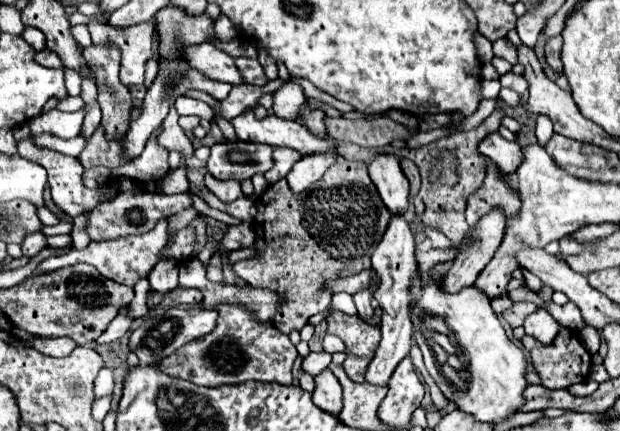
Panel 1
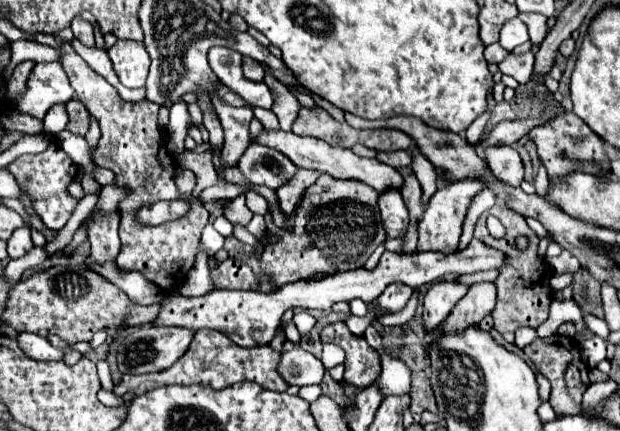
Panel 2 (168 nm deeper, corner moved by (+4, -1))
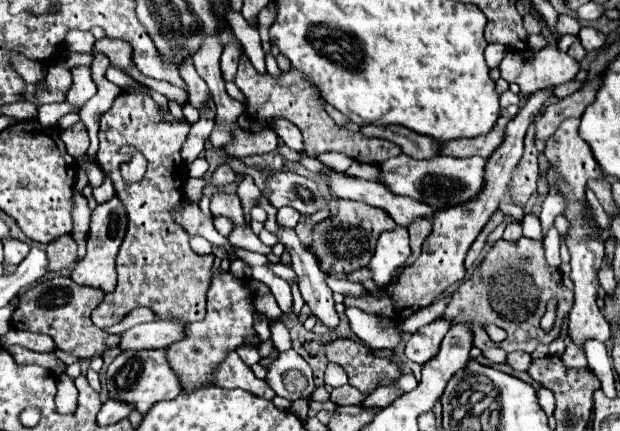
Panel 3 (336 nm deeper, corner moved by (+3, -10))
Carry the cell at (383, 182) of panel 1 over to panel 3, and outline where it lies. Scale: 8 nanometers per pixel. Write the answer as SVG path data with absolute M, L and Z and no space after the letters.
M397 228L393 232L383 232L377 240L375 256L369 262L373 270L373 280L379 286L387 286L395 268L399 268L409 258L409 234L407 228Z

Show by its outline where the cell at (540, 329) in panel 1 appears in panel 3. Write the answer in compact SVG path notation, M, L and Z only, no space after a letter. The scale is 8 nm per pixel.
M511 352L507 354L507 362L517 370L527 370L531 364L531 354L527 352Z

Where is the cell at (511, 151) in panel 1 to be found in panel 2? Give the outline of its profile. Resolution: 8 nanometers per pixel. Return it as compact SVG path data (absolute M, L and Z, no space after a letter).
M508 145L508 147L486 147L486 163L492 171L492 175L510 185L510 187L520 187L524 179L524 165L520 161L518 151Z

